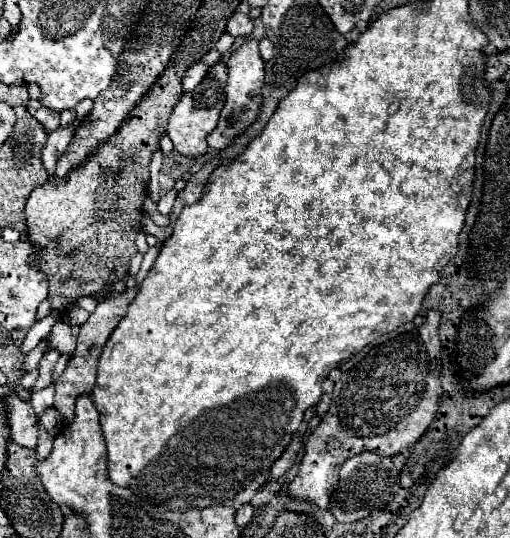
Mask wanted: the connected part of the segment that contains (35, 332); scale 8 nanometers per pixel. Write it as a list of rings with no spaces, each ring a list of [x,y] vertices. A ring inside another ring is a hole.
[[[47,316],[47,318],[43,318],[41,322],[37,322],[37,324],[33,324],[33,328],[27,332],[27,336],[25,336],[25,340],[23,340],[23,344],[21,344],[21,352],[23,354],[27,354],[27,352],[31,352],[37,344],[39,344],[39,340],[51,330],[51,326],[57,322],[57,318],[53,318],[53,316]]]

